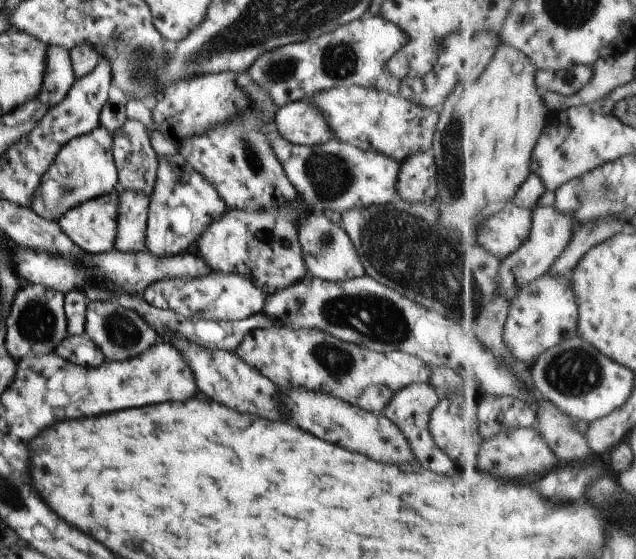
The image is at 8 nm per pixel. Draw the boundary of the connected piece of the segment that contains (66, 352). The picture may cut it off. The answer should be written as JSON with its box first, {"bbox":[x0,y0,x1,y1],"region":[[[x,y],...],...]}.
{"bbox":[54,334,106,368],"region":[[[86,334],[67,335],[55,349],[54,353],[66,361],[88,368],[102,365],[106,359],[100,348]]]}

